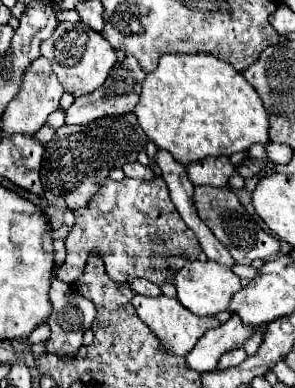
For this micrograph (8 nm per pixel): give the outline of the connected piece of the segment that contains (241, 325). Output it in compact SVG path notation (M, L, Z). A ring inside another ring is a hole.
M232 314L228 322L220 324L218 328L208 330L196 346L186 354L188 366L192 366L196 372L212 372L216 370L216 364L224 352L230 352L234 348L242 348L244 342L256 332L264 330L264 326L250 326L246 322L240 322L242 318L238 314Z

